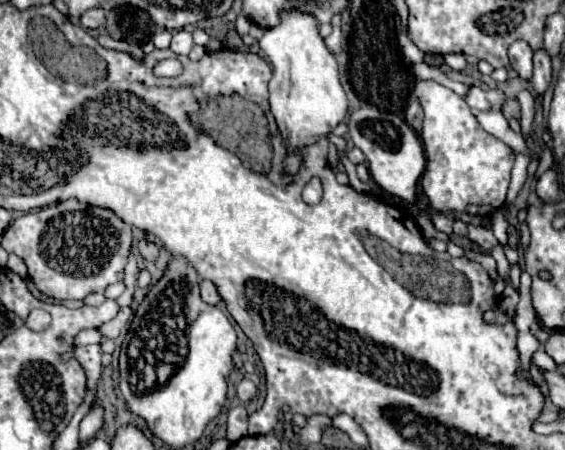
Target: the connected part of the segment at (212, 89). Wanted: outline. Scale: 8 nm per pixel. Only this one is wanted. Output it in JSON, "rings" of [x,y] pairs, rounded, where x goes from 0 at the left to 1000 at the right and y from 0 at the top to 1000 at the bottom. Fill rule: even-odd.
{"rings":[[[393,109],[379,118],[365,118],[354,136],[336,136],[333,127],[308,127],[326,144],[322,180],[329,189],[350,189],[358,198],[358,211],[379,216],[379,211],[404,211],[404,207],[425,207],[432,220],[450,220],[450,229],[464,233],[464,242],[474,238],[474,180],[481,171],[481,158],[474,140],[457,127],[453,118],[425,118],[411,109]]]}

